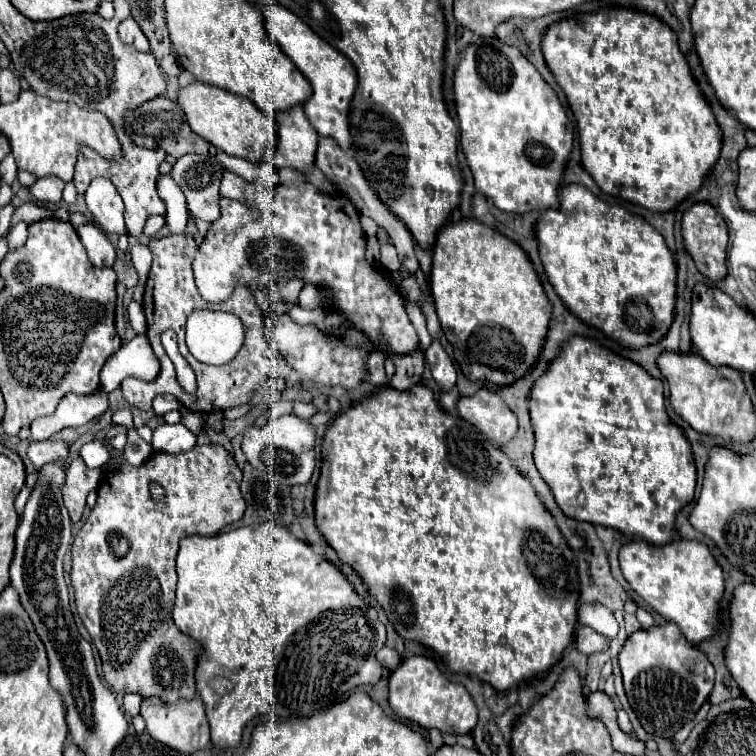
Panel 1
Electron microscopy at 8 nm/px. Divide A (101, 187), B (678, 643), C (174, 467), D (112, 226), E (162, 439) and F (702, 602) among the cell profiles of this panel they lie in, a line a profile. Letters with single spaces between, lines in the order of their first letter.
A D
B
C
E
F

